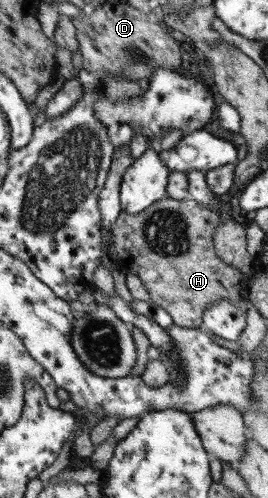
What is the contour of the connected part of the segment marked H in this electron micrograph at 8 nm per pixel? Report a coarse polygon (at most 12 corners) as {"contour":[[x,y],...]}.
{"contour":[[190,197],[120,210],[114,267],[173,324],[244,296],[213,235],[224,215]]}

